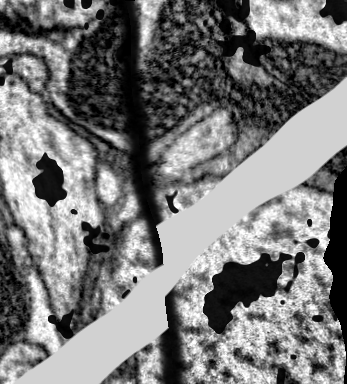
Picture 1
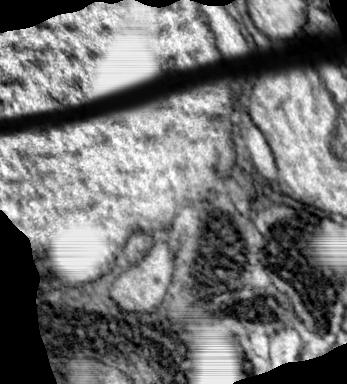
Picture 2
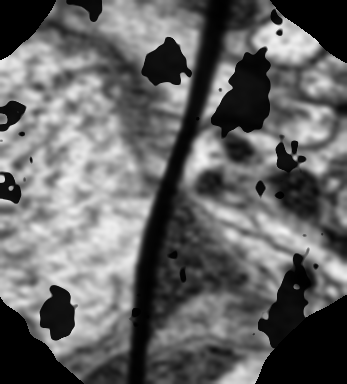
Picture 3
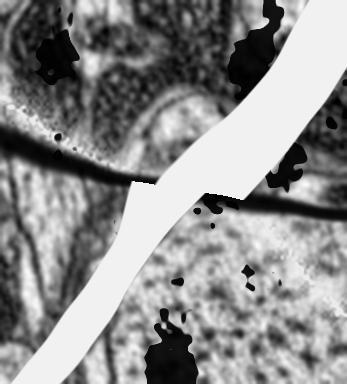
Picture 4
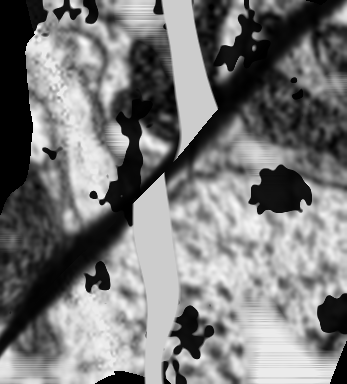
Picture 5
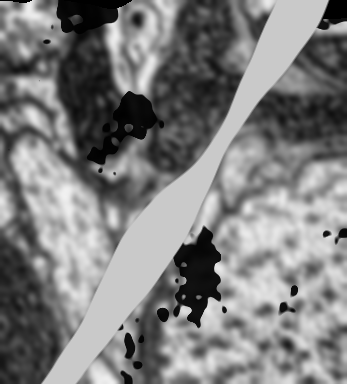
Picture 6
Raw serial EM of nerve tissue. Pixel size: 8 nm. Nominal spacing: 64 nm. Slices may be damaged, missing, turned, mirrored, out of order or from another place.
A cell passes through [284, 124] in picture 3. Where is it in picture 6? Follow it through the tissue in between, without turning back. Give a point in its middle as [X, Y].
[19, 118]

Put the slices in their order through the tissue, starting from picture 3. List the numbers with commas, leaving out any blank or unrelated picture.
3, 5, 6, 1, 4, 2

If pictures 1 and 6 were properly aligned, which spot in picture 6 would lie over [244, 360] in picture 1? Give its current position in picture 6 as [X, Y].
[312, 340]

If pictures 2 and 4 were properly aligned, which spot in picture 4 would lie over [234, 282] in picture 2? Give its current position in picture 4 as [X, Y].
[114, 75]

